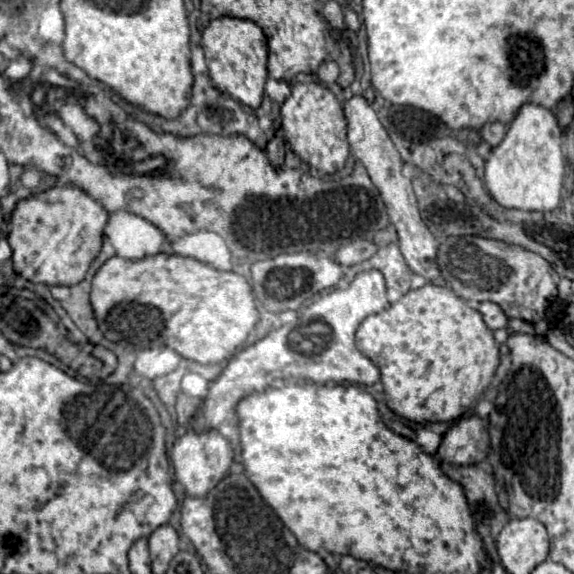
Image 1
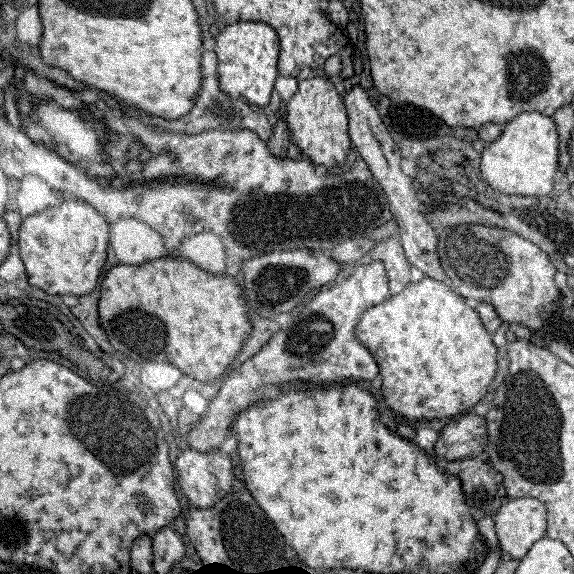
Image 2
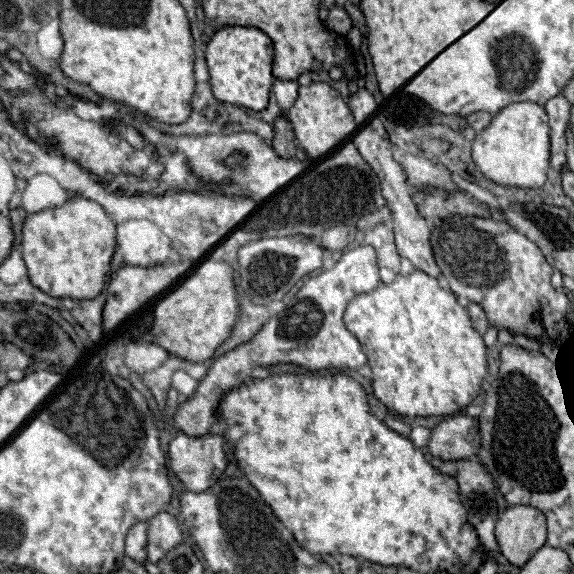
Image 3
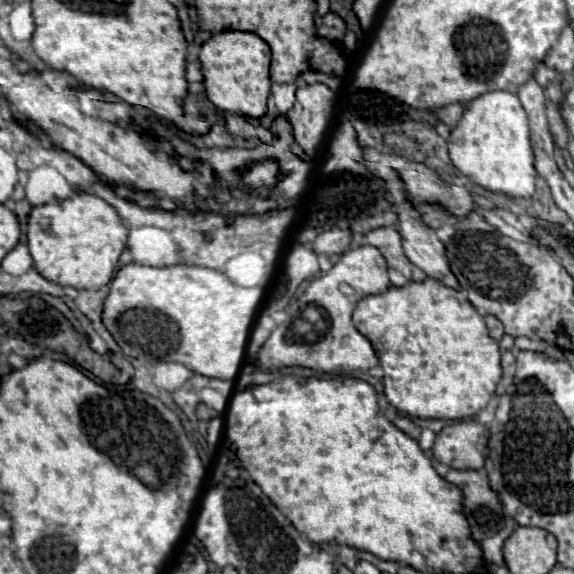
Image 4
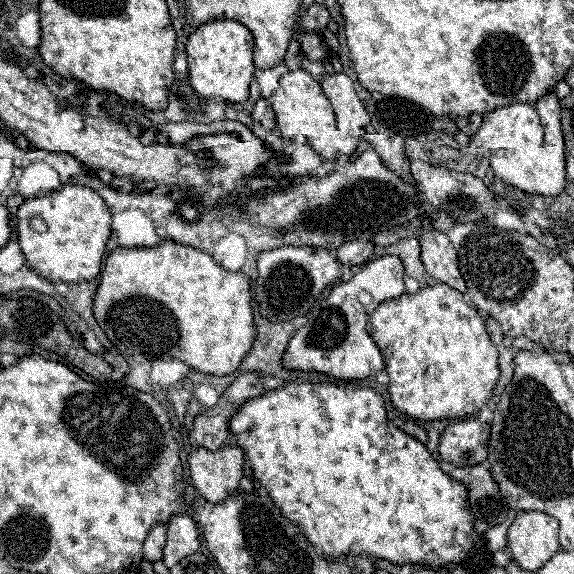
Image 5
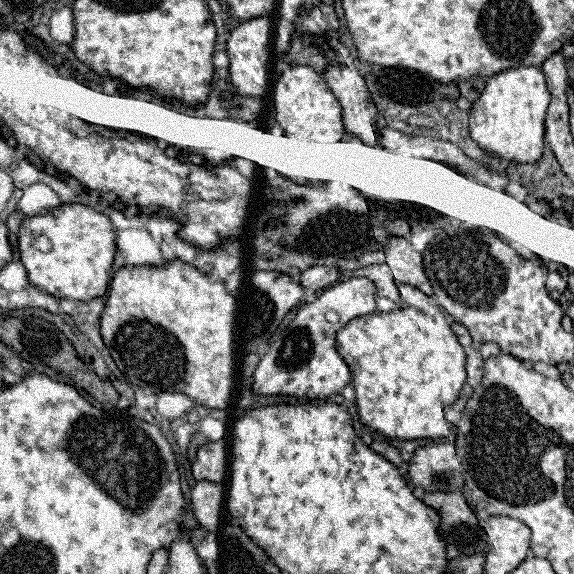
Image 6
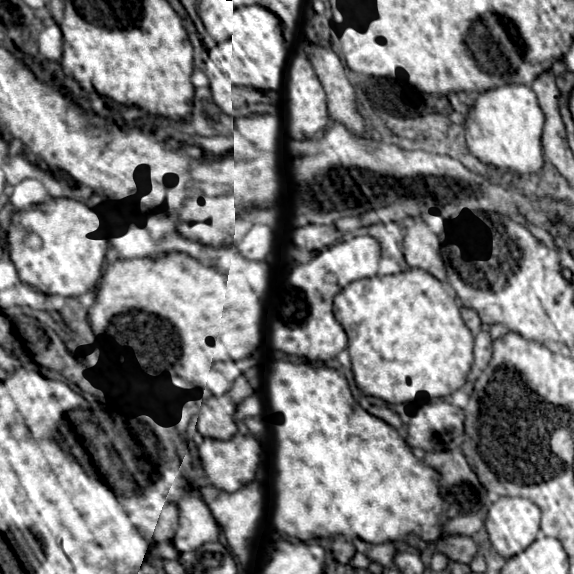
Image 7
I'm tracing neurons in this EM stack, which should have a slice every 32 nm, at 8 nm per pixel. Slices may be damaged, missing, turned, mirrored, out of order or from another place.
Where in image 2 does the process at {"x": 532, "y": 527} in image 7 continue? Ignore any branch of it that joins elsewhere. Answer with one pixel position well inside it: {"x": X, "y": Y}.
{"x": 521, "y": 524}

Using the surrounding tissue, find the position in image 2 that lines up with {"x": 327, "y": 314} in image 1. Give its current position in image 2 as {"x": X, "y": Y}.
{"x": 326, "y": 310}

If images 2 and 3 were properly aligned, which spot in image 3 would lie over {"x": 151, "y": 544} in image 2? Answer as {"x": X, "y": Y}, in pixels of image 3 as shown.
{"x": 146, "y": 533}

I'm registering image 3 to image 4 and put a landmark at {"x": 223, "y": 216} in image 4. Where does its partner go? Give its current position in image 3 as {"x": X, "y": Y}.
{"x": 197, "y": 199}

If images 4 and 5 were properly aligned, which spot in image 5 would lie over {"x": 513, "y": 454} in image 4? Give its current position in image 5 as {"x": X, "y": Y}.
{"x": 515, "y": 445}

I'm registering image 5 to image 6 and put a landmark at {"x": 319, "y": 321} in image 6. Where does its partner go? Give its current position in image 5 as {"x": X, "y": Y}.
{"x": 353, "y": 301}

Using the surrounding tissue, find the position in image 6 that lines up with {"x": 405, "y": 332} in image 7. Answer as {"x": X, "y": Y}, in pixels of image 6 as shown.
{"x": 409, "y": 367}

